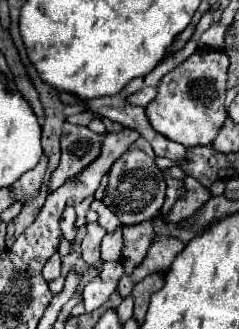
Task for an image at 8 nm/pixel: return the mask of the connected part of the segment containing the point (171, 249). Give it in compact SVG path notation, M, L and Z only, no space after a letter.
M160 238L158 242L152 242L152 246L148 248L146 258L142 260L140 266L136 266L130 274L124 274L120 278L118 290L122 294L122 298L126 298L134 284L138 284L142 278L146 278L148 274L154 272L166 272L172 264L172 260L176 258L176 254L184 248L184 244L178 238Z

